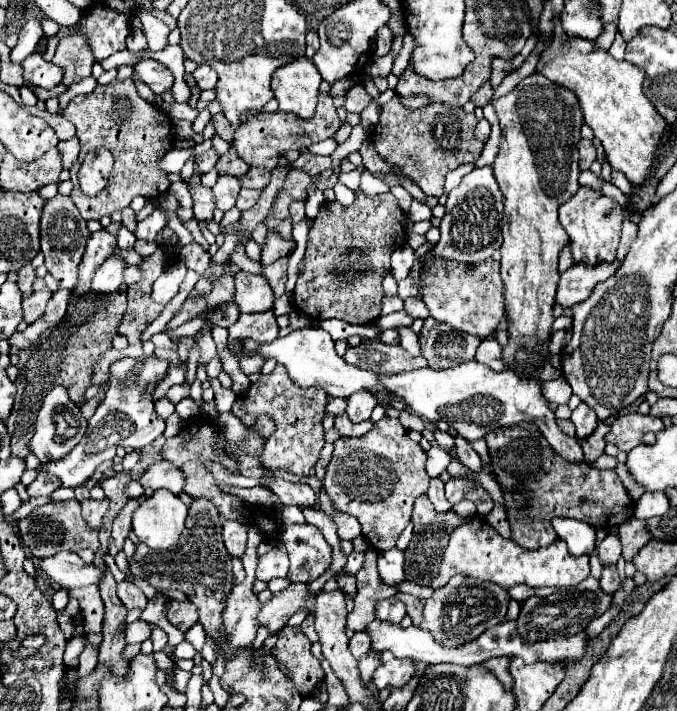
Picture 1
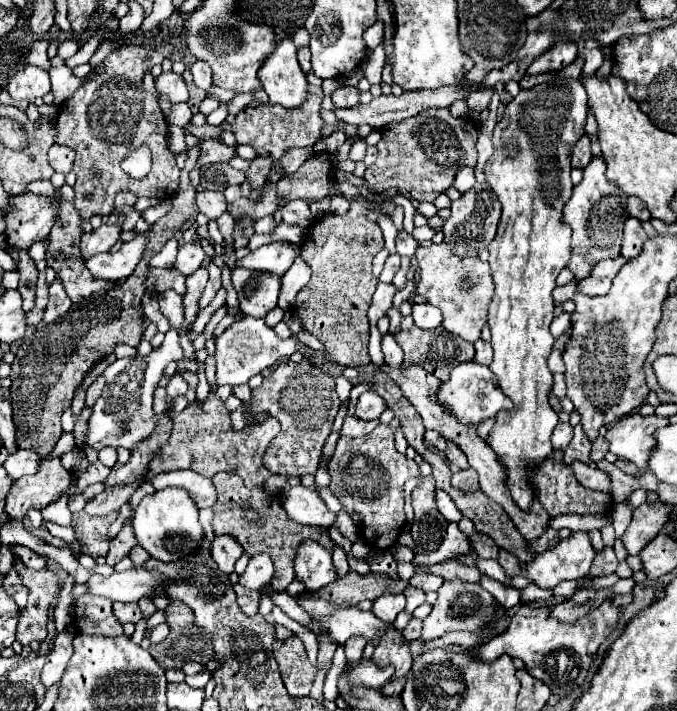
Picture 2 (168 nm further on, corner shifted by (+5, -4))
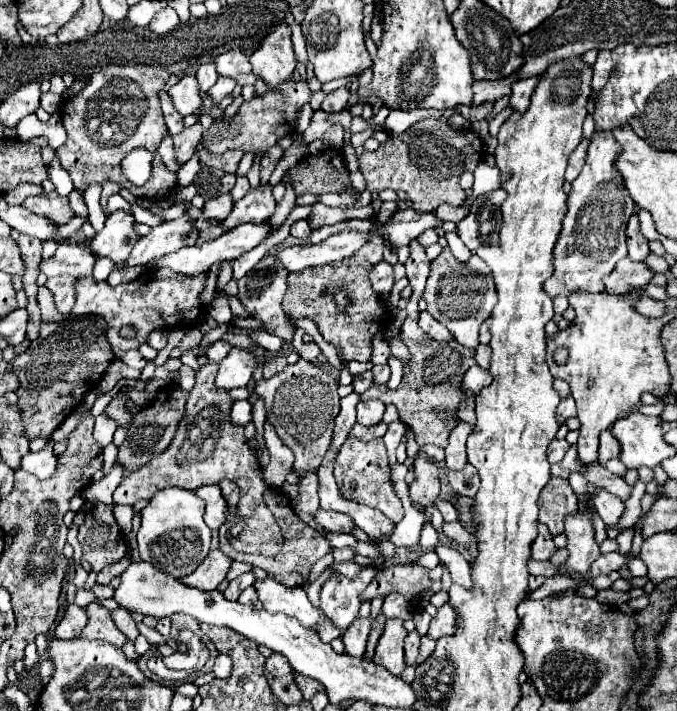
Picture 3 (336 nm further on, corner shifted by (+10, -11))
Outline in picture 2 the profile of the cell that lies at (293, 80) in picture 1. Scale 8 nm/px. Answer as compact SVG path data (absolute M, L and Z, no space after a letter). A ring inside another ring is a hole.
M287 36L277 46L273 56L267 56L259 68L259 80L269 94L271 104L299 108L307 96L307 78L297 62L297 48Z

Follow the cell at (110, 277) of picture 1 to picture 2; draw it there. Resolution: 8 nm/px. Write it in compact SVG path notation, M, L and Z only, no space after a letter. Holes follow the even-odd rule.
M151 226L145 232L139 232L133 240L123 242L119 252L113 252L113 254L105 252L99 256L91 256L91 260L85 262L87 270L99 280L119 282L129 278L135 266L139 264L139 260L143 258L143 252L149 242L149 232L151 232Z

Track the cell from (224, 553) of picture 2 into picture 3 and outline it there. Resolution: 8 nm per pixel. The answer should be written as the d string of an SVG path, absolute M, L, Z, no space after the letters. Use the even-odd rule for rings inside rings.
M212 549L210 555L206 555L206 559L198 565L198 569L182 581L186 585L198 587L202 591L212 591L226 579L226 573L232 563L234 561L230 557L226 557L220 549Z

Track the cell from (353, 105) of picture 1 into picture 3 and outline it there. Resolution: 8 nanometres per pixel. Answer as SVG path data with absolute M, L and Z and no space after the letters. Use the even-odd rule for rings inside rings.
M344 87L328 93L326 99L324 99L324 103L322 103L322 111L326 111L326 113L338 113L338 111L346 109L348 97L350 97L350 91L344 89Z

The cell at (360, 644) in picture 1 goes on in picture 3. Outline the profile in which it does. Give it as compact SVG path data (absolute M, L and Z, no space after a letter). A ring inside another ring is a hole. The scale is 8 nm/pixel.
M356 619L342 635L346 653L354 657L364 657L368 635L370 635L370 619Z

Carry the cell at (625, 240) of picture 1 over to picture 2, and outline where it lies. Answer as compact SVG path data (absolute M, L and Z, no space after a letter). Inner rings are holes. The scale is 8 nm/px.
M627 218L625 222L625 236L623 236L623 248L621 248L621 256L625 258L635 258L639 256L639 250L643 250L643 244L647 242L647 234L641 228L641 222L637 218Z

